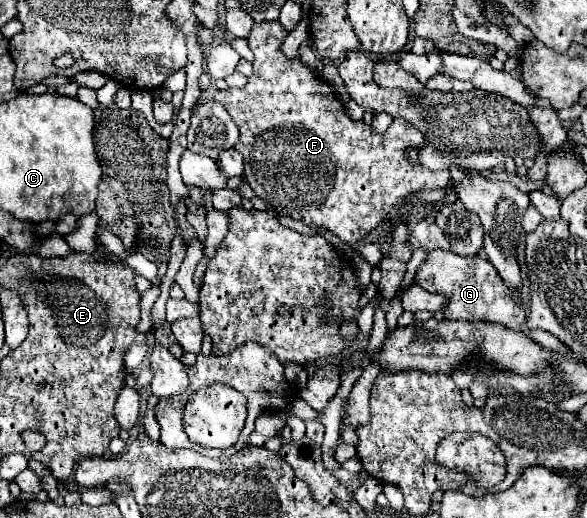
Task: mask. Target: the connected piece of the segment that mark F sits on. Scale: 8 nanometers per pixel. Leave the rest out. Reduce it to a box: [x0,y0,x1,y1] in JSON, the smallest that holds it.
[213,20,449,244]

